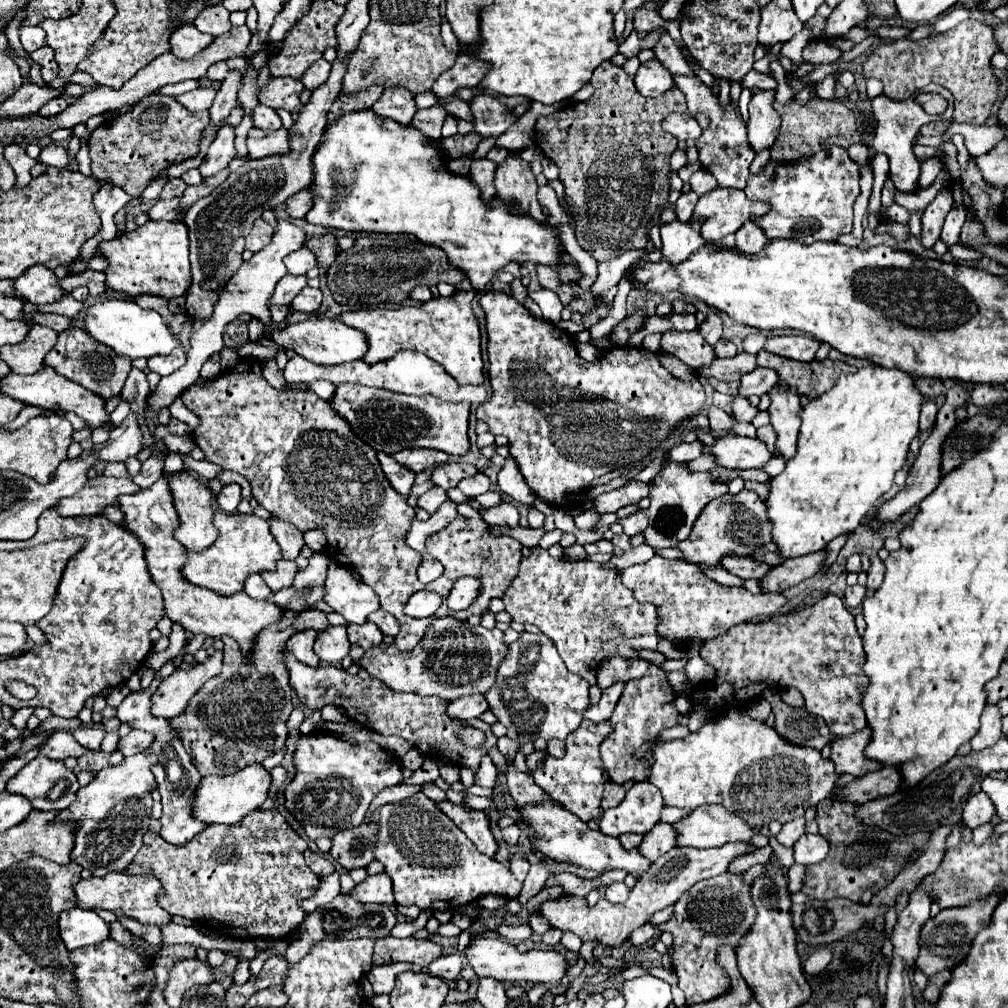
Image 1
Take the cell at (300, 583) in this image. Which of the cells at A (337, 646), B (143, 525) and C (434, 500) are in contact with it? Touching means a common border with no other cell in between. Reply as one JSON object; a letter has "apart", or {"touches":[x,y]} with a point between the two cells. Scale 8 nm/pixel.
{"A":"apart","B":{"touches":[276,604]},"C":"apart"}

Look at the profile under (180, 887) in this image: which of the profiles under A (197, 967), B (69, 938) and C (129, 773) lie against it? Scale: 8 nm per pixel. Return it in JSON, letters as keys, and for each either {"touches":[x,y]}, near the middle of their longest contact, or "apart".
{"A":"apart","B":"apart","C":{"touches":[138,851]}}

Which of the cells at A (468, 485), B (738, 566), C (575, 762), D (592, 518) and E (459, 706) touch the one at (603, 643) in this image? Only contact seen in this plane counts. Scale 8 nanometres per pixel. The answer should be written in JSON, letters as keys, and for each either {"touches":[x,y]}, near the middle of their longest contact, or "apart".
{"A":"apart","B":"apart","C":"apart","D":"apart","E":"apart"}

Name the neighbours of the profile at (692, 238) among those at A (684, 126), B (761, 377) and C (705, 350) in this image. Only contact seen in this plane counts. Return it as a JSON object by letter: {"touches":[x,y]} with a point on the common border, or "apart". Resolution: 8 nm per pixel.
{"A":"apart","B":"apart","C":"apart"}

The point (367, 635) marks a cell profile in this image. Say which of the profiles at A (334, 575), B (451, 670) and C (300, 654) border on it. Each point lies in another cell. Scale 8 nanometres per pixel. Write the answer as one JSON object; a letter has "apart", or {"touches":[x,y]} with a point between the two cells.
{"A":{"touches":[358,623]},"B":{"touches":[372,647]},"C":"apart"}

